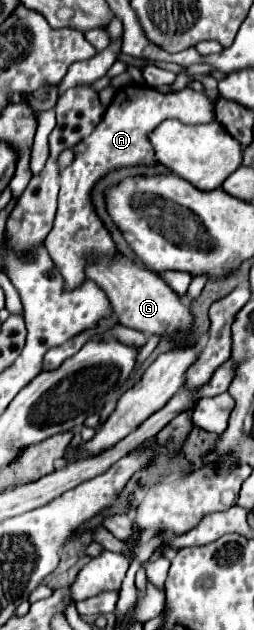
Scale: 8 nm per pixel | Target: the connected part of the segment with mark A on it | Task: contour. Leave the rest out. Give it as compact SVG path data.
M129 82L115 92L109 108L105 110L101 122L95 126L91 136L83 138L73 148L75 158L71 166L67 166L59 176L61 190L57 218L53 230L45 238L45 248L51 260L55 262L59 274L63 276L63 290L75 290L87 280L87 262L95 262L105 256L119 256L119 250L109 230L97 216L95 206L91 202L93 188L101 178L115 170L129 166L157 166L159 160L151 146L151 134L165 120L179 120L183 124L207 124L215 120L215 112L211 100L205 94L195 92L191 88L161 94L153 88L145 88L145 84Z

